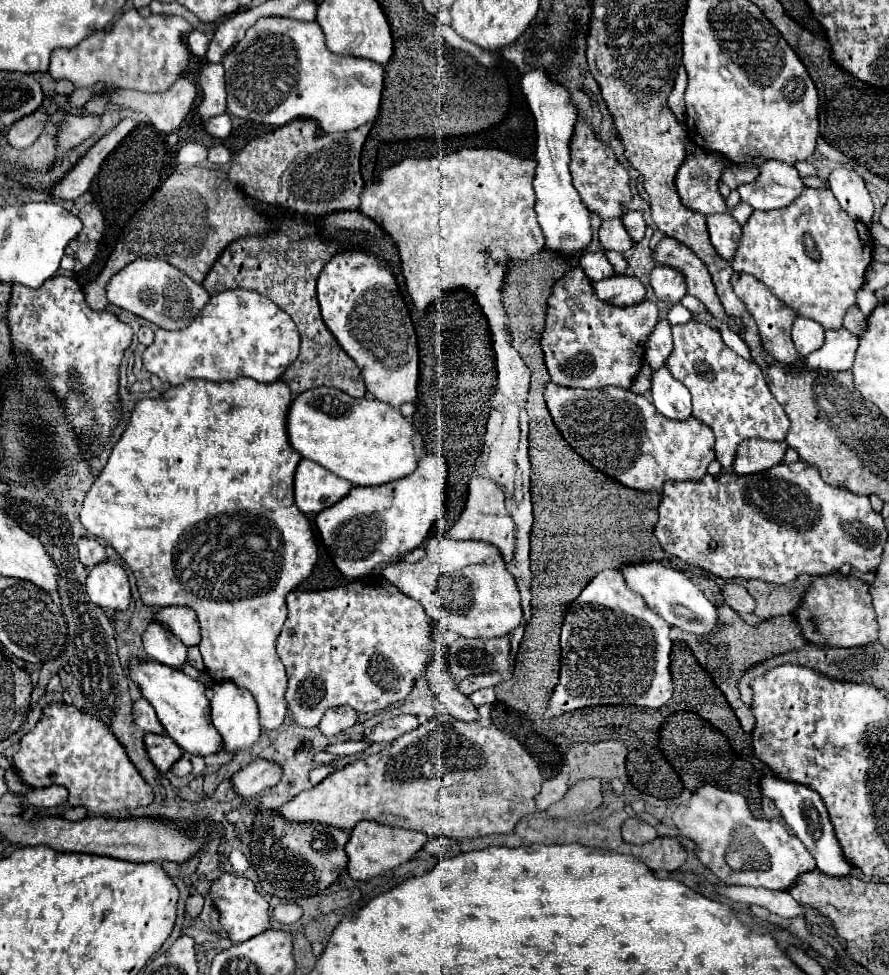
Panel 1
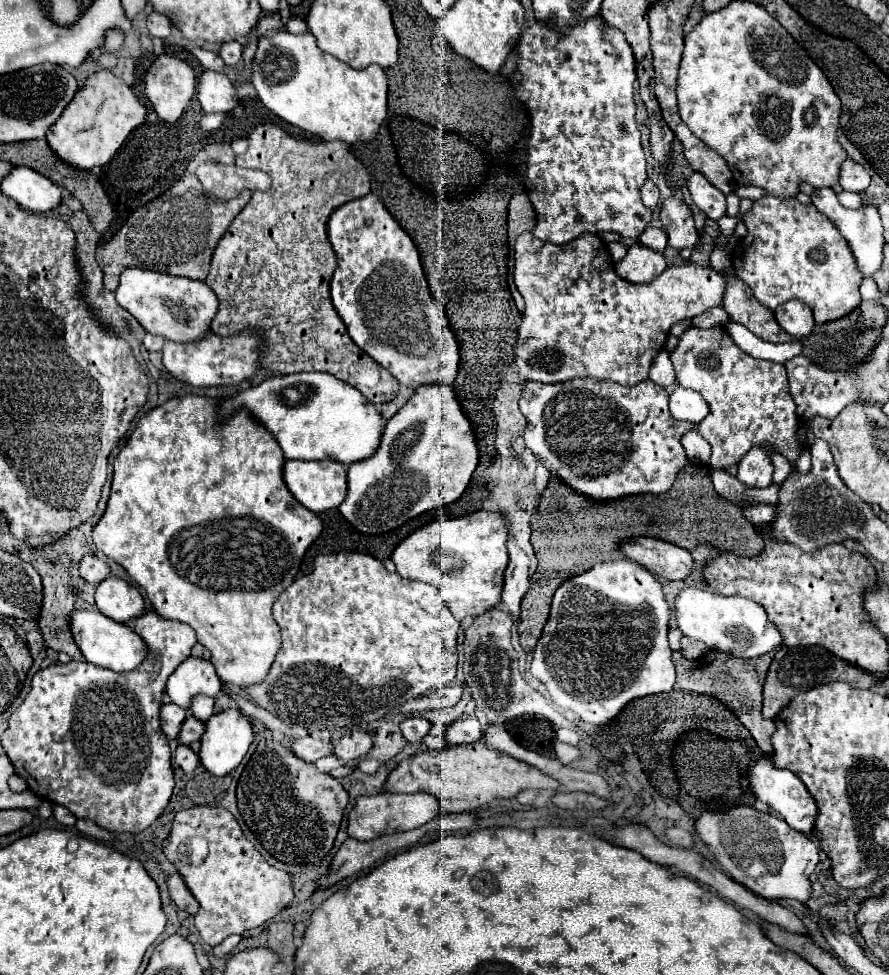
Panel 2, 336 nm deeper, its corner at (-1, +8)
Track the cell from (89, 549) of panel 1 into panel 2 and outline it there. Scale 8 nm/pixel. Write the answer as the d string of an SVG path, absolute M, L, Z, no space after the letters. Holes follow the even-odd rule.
M88 554L80 560L80 576L90 584L100 584L110 574L110 568L96 554Z

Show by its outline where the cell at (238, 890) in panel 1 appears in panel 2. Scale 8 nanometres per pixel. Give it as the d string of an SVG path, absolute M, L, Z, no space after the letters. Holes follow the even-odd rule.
M196 806L176 814L172 832L164 840L164 854L178 868L186 886L200 904L196 928L210 946L230 934L242 934L274 918L292 898L290 876L270 866L264 856L244 838L236 818L226 808Z

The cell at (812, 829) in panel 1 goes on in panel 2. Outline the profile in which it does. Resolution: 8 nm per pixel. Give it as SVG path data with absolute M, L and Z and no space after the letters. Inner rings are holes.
M766 754L758 758L750 768L748 768L748 778L750 778L750 788L754 796L762 802L766 802L772 810L776 810L794 830L800 830L804 834L814 832L814 822L818 816L818 806L812 798L812 794L806 790L804 782L790 770L780 770L772 764L772 756Z

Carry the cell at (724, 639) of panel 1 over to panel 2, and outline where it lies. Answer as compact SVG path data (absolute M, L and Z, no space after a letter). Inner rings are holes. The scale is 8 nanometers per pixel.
M674 650L672 654L672 662L676 666L676 690L688 690L688 692L698 692L698 694L710 694L716 700L720 700L722 704L726 704L738 718L740 714L748 716L748 730L754 736L756 744L760 750L764 752L772 752L772 744L770 744L770 736L776 730L772 720L764 720L760 710L762 710L762 686L764 686L764 678L766 678L766 670L774 658L776 650L760 656L760 658L752 658L752 660L744 660L744 658L734 658L730 654L720 654L719 652L710 652L702 658L696 660L688 660L682 656L680 650Z

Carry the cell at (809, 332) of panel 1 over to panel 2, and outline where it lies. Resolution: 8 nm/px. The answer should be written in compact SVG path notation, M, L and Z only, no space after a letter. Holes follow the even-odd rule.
M796 300L778 306L774 316L782 326L782 330L786 330L794 338L808 336L808 332L812 332L812 328L816 326L812 310L804 302L796 302Z

